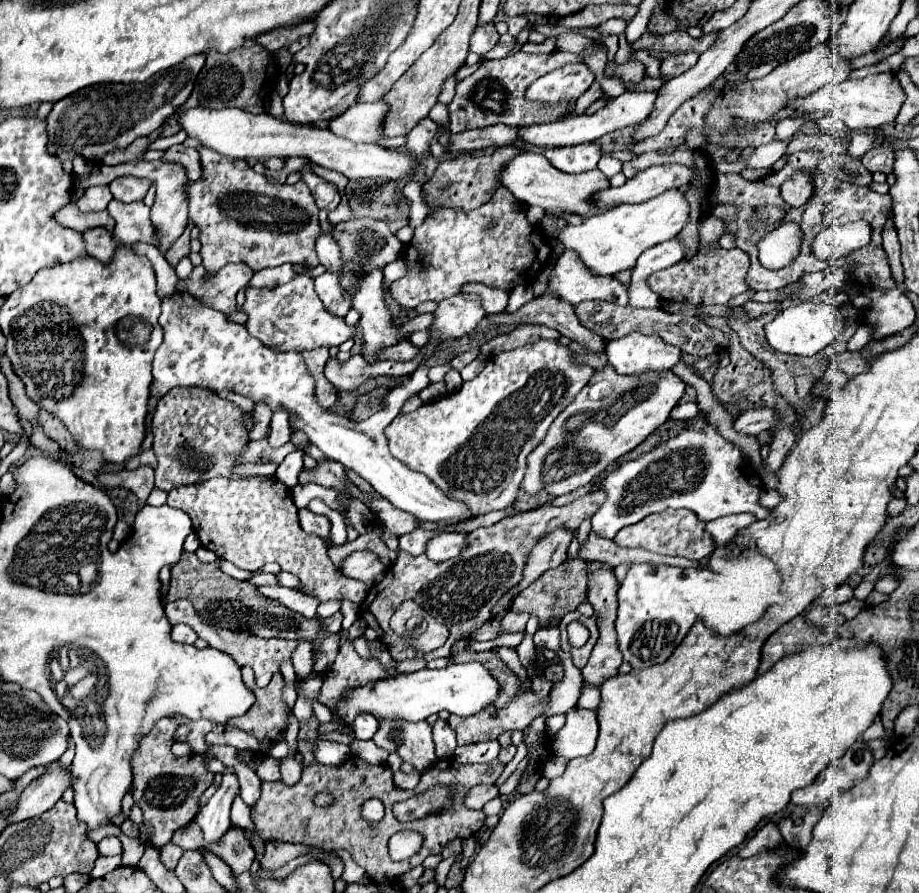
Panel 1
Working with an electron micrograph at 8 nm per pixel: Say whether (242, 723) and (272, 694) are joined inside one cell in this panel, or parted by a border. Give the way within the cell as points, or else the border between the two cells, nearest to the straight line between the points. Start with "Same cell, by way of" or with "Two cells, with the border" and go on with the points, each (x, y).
Same cell, by way of (260, 713)

